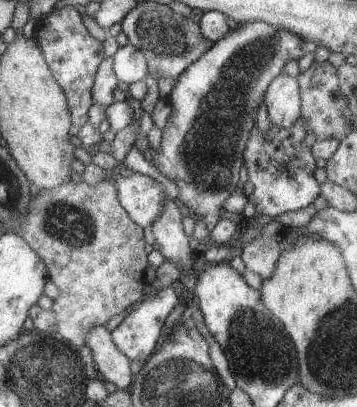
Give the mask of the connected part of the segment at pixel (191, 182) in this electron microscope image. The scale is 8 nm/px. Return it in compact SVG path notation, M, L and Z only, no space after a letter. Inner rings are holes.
M263 21L237 24L222 39L210 43L199 58L181 72L167 95L171 114L167 116L165 128L162 128L159 148L154 150L149 147L154 160L154 165L150 164L179 187L180 196L177 200L187 206L195 218L201 219L209 232L220 220L221 204L238 187L242 152L251 129L255 127L259 102L264 100L269 83L283 72L285 63L303 56L304 52L299 47L303 42L299 35Z

